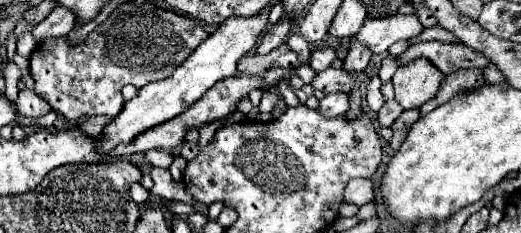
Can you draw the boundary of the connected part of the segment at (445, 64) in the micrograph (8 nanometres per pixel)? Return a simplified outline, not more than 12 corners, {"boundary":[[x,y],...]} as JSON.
{"boundary":[[447,42],[413,44],[401,66],[421,56],[443,74],[491,64],[473,48]]}

